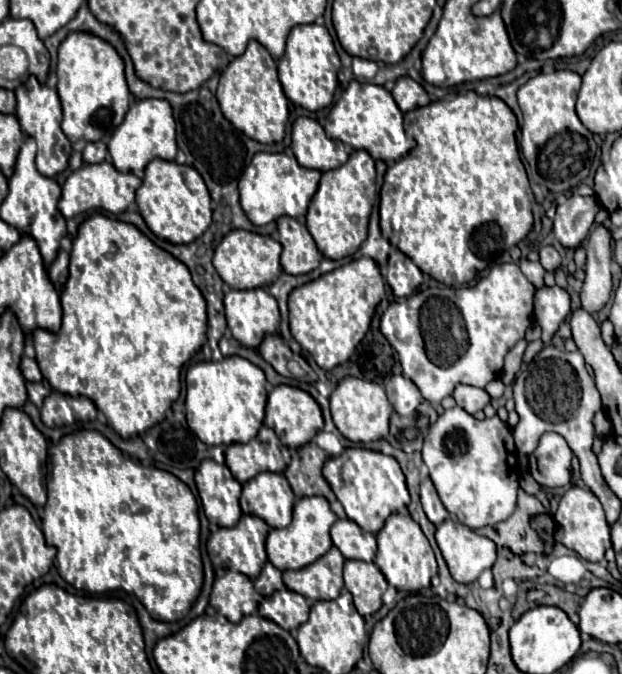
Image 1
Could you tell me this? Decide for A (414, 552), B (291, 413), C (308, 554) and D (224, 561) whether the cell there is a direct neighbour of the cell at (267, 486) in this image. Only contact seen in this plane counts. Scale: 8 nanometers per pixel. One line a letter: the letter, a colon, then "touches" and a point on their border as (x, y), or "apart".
A: apart
B: apart
C: touches (291, 518)
D: touches (259, 518)

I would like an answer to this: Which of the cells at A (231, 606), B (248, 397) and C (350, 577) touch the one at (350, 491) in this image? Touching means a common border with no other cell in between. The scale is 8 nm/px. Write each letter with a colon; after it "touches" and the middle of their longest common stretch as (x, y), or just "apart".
A: apart
B: apart
C: apart

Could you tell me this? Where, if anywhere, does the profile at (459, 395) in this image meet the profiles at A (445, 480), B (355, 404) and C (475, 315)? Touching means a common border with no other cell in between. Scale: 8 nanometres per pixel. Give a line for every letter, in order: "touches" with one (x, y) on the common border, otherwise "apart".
A: touches (465, 410)
B: apart
C: touches (465, 384)

